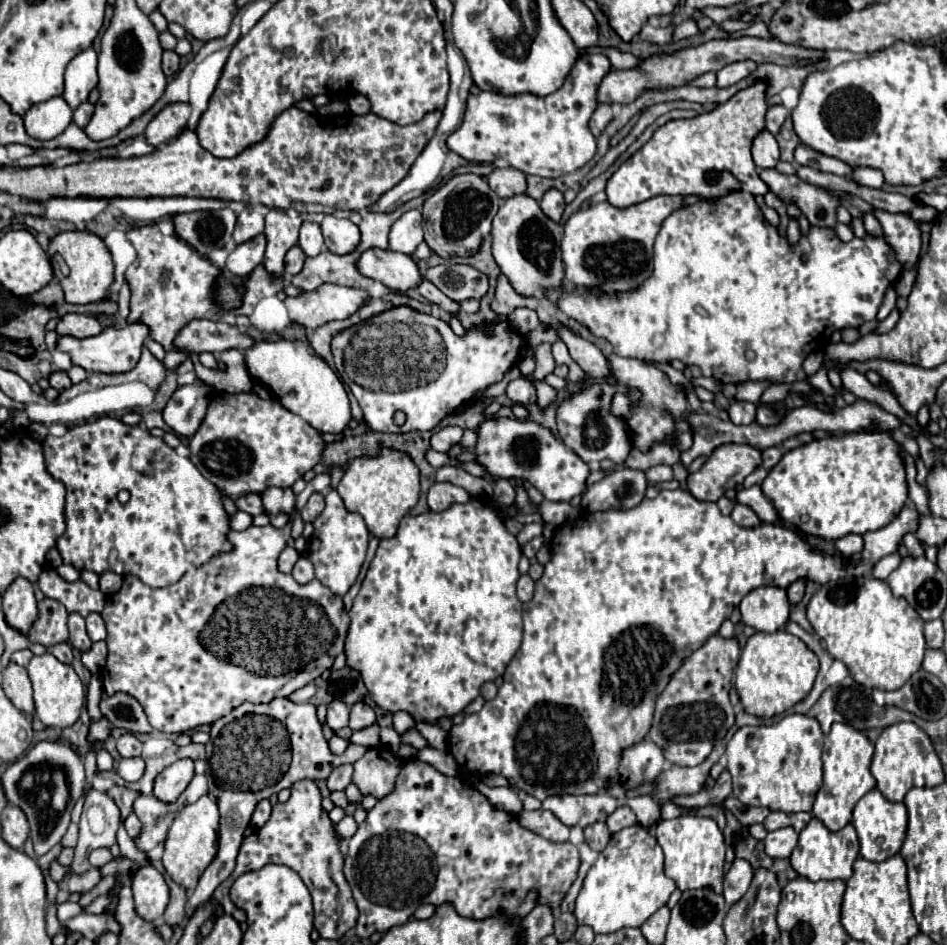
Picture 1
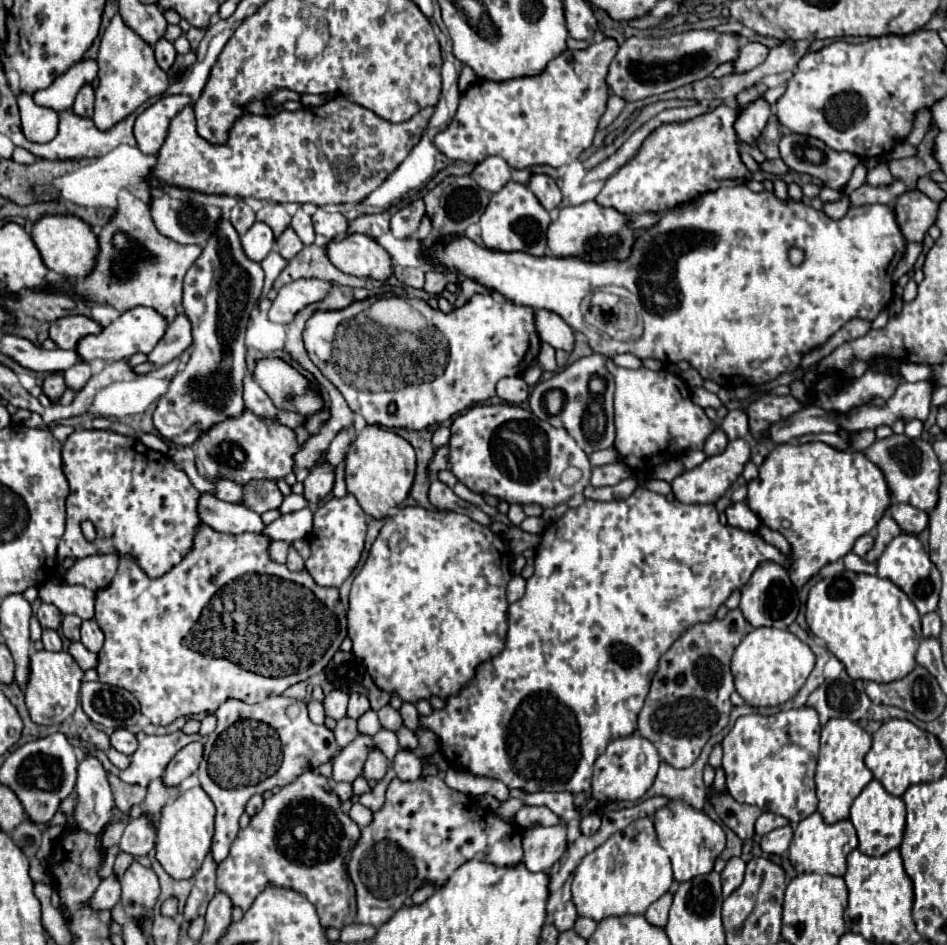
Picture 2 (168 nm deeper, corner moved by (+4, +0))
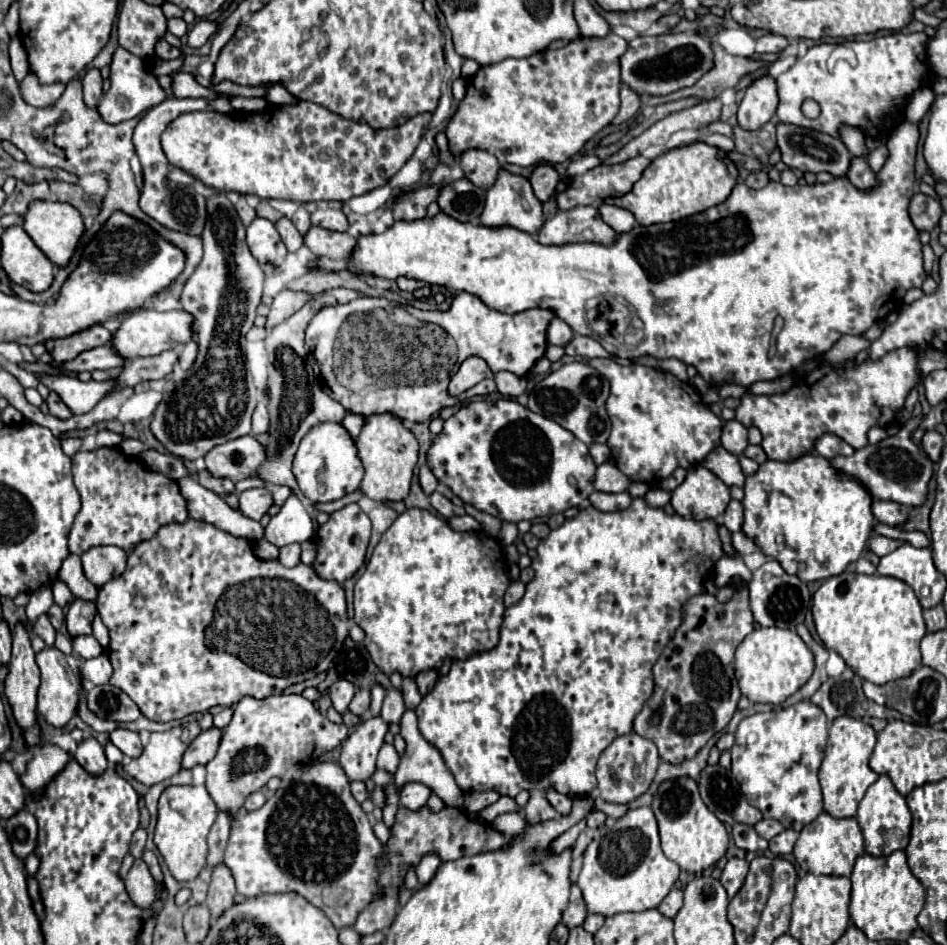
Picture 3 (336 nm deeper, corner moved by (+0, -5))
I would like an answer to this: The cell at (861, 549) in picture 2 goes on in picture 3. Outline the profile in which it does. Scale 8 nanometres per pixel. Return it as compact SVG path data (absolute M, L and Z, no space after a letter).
M871 536L871 540L869 540L869 552L873 552L873 554L877 554L879 558L881 556L885 556L885 554L889 554L889 552L893 552L897 546L901 544L901 540L891 540L891 538L885 538L885 536Z

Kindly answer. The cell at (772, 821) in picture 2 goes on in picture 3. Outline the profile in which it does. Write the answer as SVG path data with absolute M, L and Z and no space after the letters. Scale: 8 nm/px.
M761 820L761 822L757 822L755 830L757 830L757 834L759 834L761 838L771 840L773 836L781 834L781 830L785 830L785 828L783 828L783 824L777 822L777 820Z

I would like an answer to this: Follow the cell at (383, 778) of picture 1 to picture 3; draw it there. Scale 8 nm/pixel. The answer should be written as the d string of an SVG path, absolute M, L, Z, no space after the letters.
M383 744L377 756L377 770L385 770L389 774L395 774L399 766L399 756L393 748L393 744Z

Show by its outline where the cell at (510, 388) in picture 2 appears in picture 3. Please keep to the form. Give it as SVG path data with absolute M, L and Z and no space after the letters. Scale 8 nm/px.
M501 372L501 374L495 374L493 378L497 382L497 390L505 398L517 398L517 396L525 394L525 386L527 386L527 380L525 378L515 376L511 372Z

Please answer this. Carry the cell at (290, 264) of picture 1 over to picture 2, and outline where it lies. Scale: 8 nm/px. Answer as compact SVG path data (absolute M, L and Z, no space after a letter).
M287 227L287 229L277 237L277 251L281 253L281 257L291 259L291 257L295 257L301 249L303 249L303 243L301 243L301 239L297 237L297 233L293 233L291 227Z

